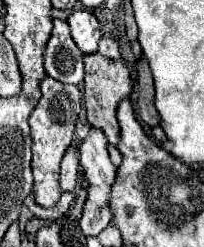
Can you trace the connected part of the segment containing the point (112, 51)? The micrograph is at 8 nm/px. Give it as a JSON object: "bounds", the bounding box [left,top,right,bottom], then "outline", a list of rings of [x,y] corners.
{"bounds":[97,37,121,59],"outline":[[[103,37],[101,41],[99,41],[99,49],[97,49],[101,55],[107,55],[109,59],[121,59],[121,53],[119,53],[119,47],[117,47],[117,43],[113,41],[113,39],[107,39],[107,37]]]}

